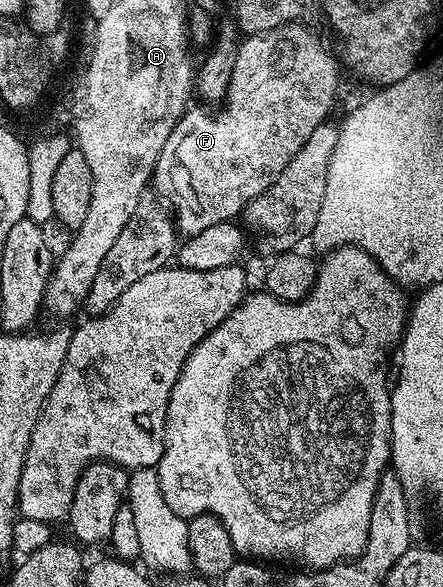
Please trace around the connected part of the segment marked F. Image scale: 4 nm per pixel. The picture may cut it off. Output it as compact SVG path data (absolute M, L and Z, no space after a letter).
M293 22L269 32L245 35L236 49L234 70L223 104L218 110L189 107L174 126L170 138L166 138L166 146L162 146L162 154L158 154L158 162L152 169L150 184L169 204L167 207L181 237L202 234L210 226L235 221L250 201L274 182L286 162L302 150L312 131L329 119L328 111L336 100L336 78L315 38L300 26Z

